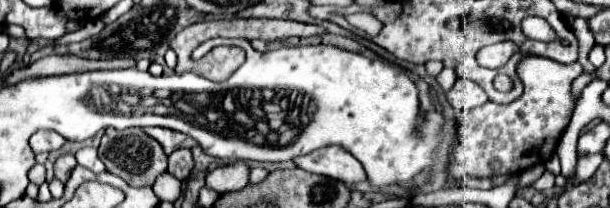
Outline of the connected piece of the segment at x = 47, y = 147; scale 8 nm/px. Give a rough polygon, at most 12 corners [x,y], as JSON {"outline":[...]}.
{"outline":[[38,130],[30,138],[34,154],[58,150],[58,132]]}

